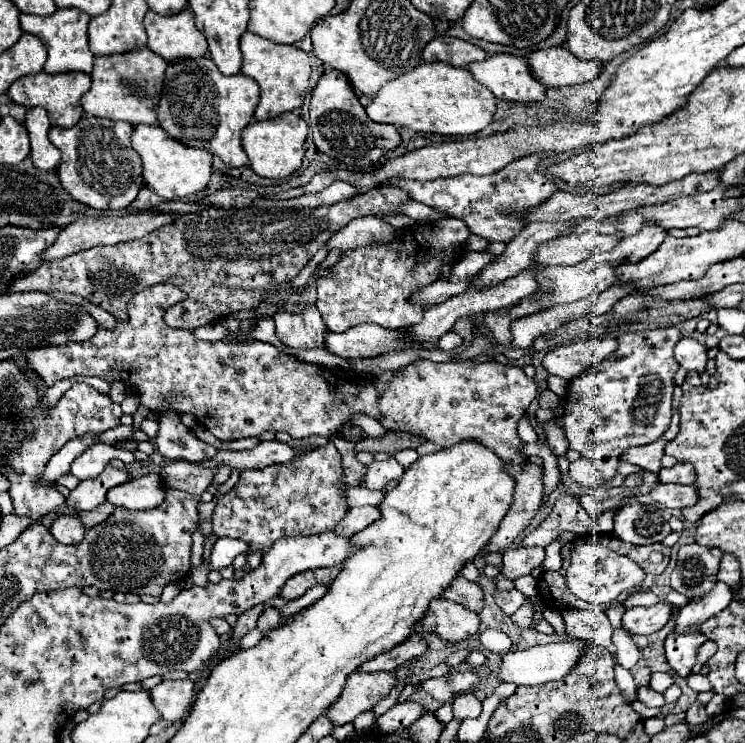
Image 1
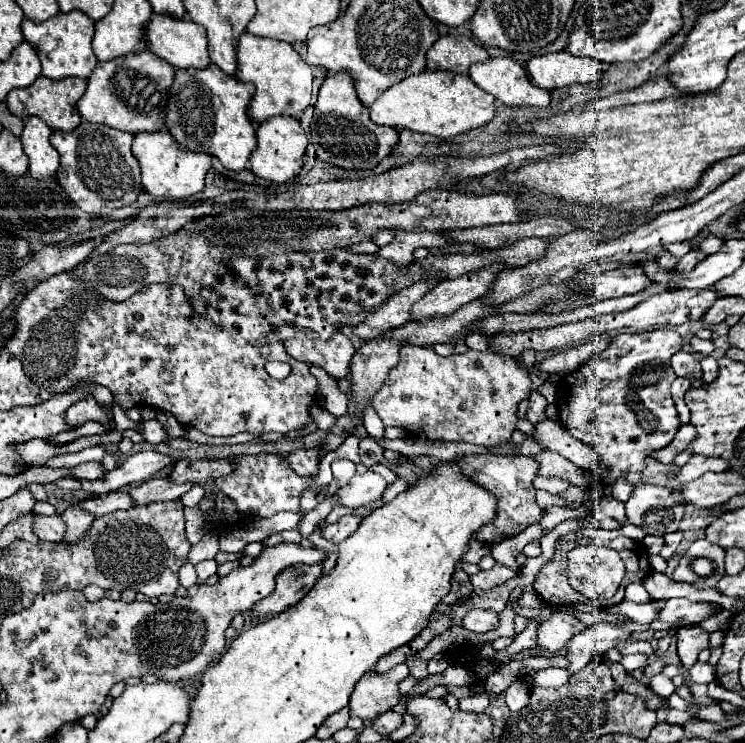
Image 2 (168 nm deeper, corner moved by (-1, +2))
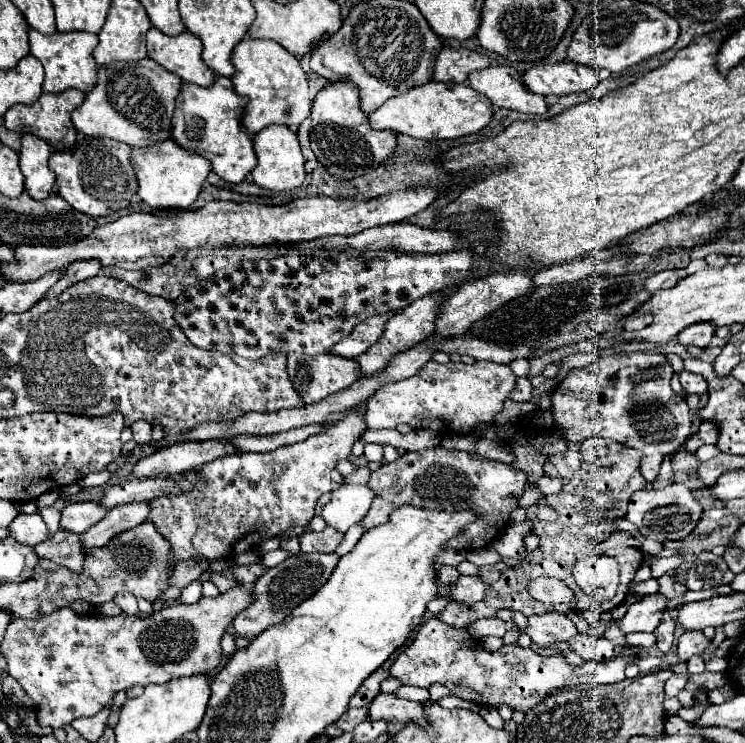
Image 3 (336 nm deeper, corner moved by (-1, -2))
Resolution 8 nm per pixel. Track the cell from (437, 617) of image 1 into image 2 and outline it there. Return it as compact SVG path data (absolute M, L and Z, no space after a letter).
M473 609L465 615L463 627L473 631L473 633L485 633L497 627L497 613L483 611L483 609Z

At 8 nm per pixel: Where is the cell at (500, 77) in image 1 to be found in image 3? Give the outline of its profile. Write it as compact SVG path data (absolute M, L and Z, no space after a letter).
M497 65L497 67L487 67L483 71L475 71L469 75L469 85L481 95L485 95L497 107L529 115L547 113L545 97L531 93L523 85L521 75L509 65Z

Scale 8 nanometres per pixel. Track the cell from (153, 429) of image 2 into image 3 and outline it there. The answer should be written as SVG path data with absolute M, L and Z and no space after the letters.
M135 421L131 425L131 431L133 431L133 439L137 443L149 443L151 441L151 431L153 427L147 423L147 421Z

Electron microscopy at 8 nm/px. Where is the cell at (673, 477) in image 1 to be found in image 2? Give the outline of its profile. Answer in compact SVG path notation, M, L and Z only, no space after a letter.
M693 455L675 475L675 481L685 485L687 481L693 481L697 477L701 477L707 471L727 471L727 461L719 459L719 457L701 457L701 455Z

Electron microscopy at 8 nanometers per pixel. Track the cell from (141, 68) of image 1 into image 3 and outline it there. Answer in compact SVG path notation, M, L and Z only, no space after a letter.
M153 59L111 63L99 69L99 81L79 109L71 113L75 129L87 137L107 137L131 147L147 147L171 137L171 117L181 79L159 67Z

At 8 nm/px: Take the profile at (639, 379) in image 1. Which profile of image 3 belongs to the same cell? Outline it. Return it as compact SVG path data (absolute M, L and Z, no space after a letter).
M601 351L593 365L571 369L557 385L551 397L555 421L565 429L567 441L599 435L643 451L641 473L647 483L653 483L663 457L675 453L687 441L687 435L691 435L691 409L671 389L671 377L673 369L661 353Z

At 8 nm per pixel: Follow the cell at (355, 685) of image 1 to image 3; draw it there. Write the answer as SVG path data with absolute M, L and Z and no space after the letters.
M379 693L373 699L373 705L369 705L371 719L383 719L387 723L417 723L419 727L429 727L427 723L427 711L421 703L405 701L395 695Z

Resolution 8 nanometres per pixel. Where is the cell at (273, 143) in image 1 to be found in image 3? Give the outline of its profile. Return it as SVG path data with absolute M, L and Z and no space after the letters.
M269 125L267 129L261 129L253 137L253 149L257 155L257 167L251 171L255 185L269 191L291 191L301 187L301 183L305 181L305 169L303 169L305 159L299 149L299 139L289 127Z

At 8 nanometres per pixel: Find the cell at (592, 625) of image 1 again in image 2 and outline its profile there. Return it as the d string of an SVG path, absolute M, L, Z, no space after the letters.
M555 611L549 621L541 623L537 629L537 643L549 651L561 651L569 637L579 633L579 619L567 611Z

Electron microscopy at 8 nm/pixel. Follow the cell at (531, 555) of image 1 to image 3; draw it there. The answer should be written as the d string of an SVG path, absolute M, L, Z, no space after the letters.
M459 577L455 587L441 583L441 579L437 579L437 583L439 583L437 597L445 597L457 603L477 603L485 597L485 591L489 589L479 577Z

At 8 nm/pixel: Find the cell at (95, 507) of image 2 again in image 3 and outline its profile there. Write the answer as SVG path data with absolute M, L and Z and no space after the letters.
M73 503L67 505L61 511L61 521L59 521L59 529L69 531L69 533L83 533L87 531L91 525L95 525L97 521L101 521L105 517L107 509L101 507L99 503Z

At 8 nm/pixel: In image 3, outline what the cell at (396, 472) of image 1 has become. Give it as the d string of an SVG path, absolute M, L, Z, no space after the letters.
M341 485L337 491L331 491L329 501L321 509L321 517L329 527L345 533L365 517L373 497L375 493L367 485Z

